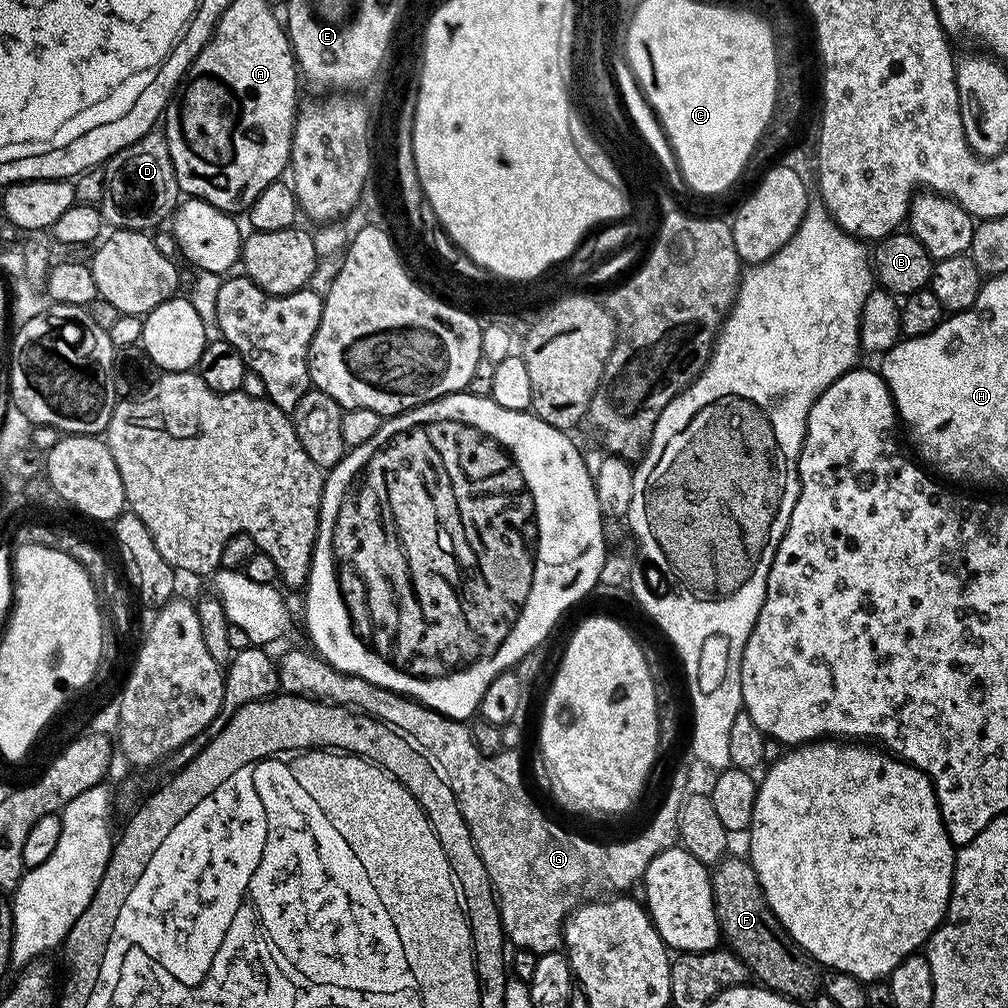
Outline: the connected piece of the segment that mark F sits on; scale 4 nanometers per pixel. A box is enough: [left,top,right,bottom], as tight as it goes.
[710,856,821,1002]

